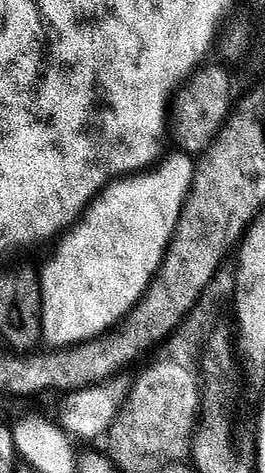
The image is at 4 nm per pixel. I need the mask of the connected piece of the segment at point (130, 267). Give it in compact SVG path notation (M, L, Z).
M162 162L153 168L146 169L142 172L136 172L129 176L122 176L112 180L104 189L95 196L94 201L89 204L81 217L67 231L62 234L58 240L59 244L44 269L40 270L40 281L42 291L42 340L50 348L69 348L74 345L85 343L93 340L102 334L111 331L118 323L135 308L136 304L142 299L149 288L151 281L157 275L162 261L165 259L166 249L169 247L170 239L178 227L179 217L182 215L183 205L189 196L190 187L194 181L194 169L196 164L190 163L165 163Z

